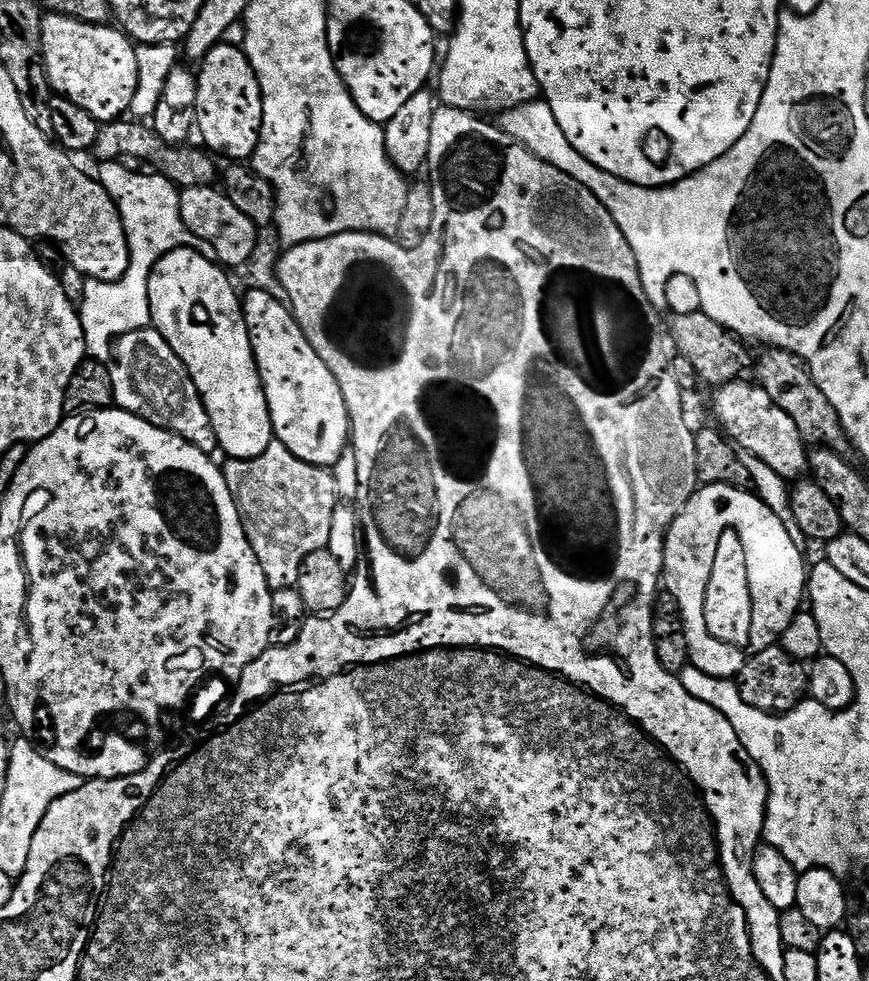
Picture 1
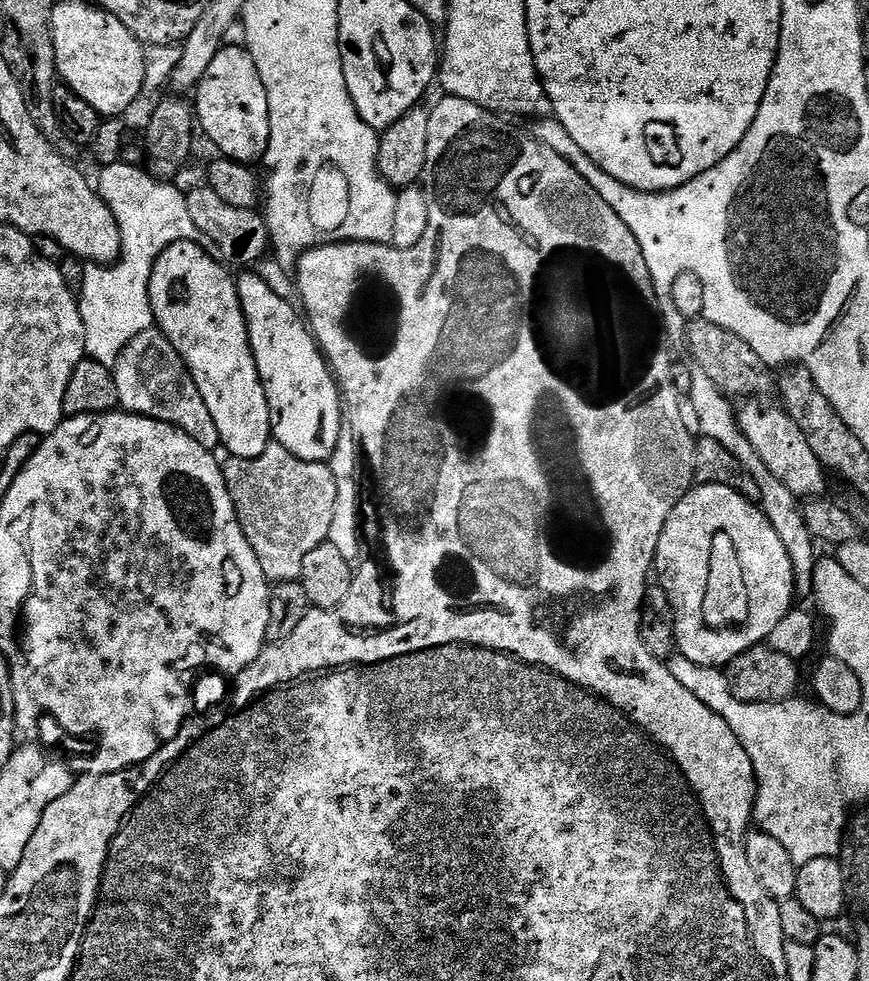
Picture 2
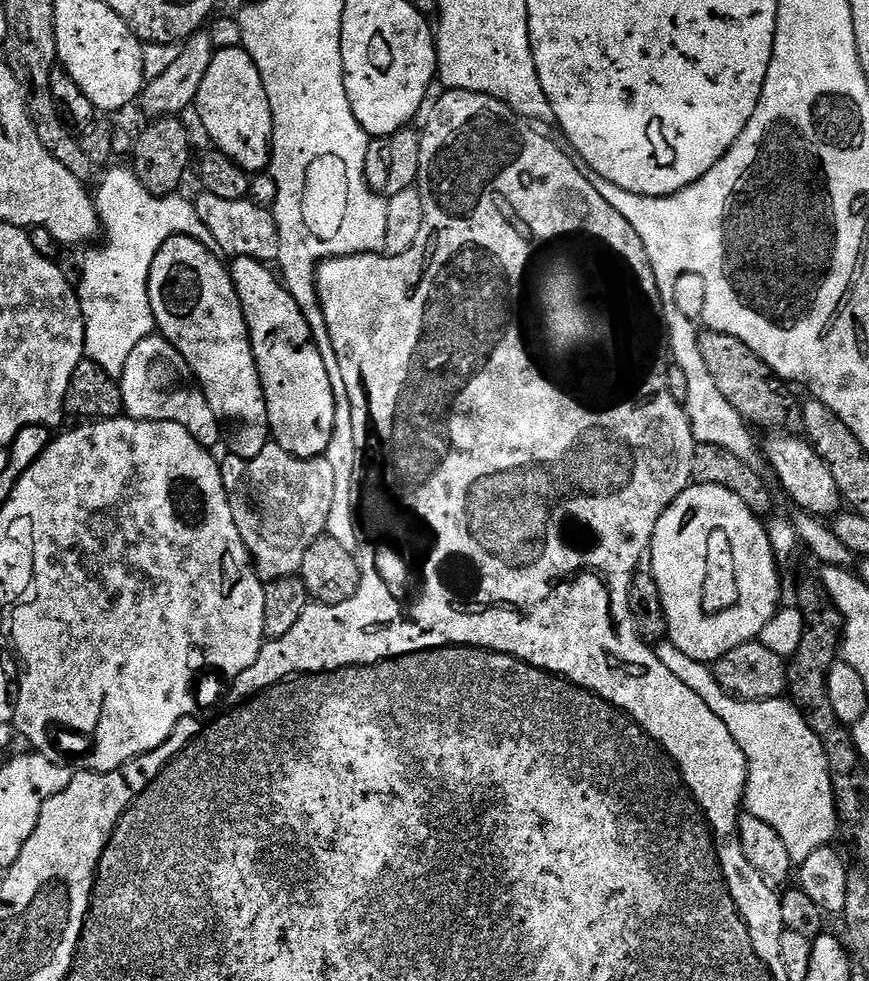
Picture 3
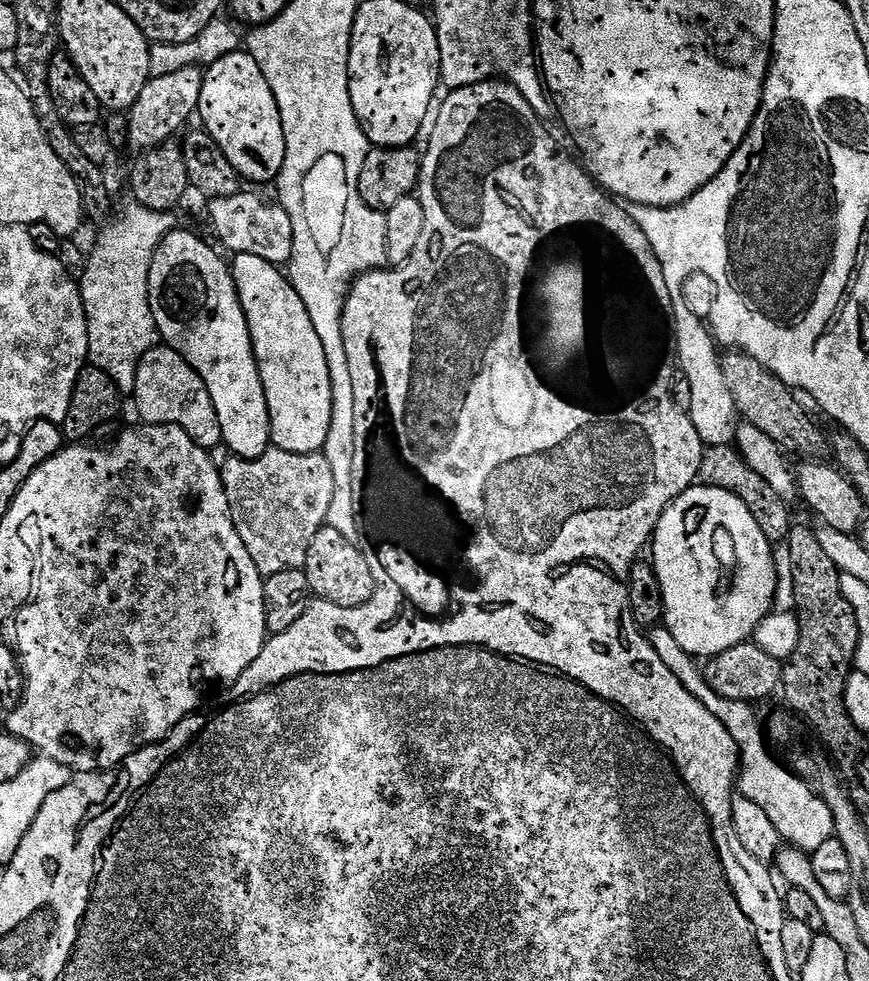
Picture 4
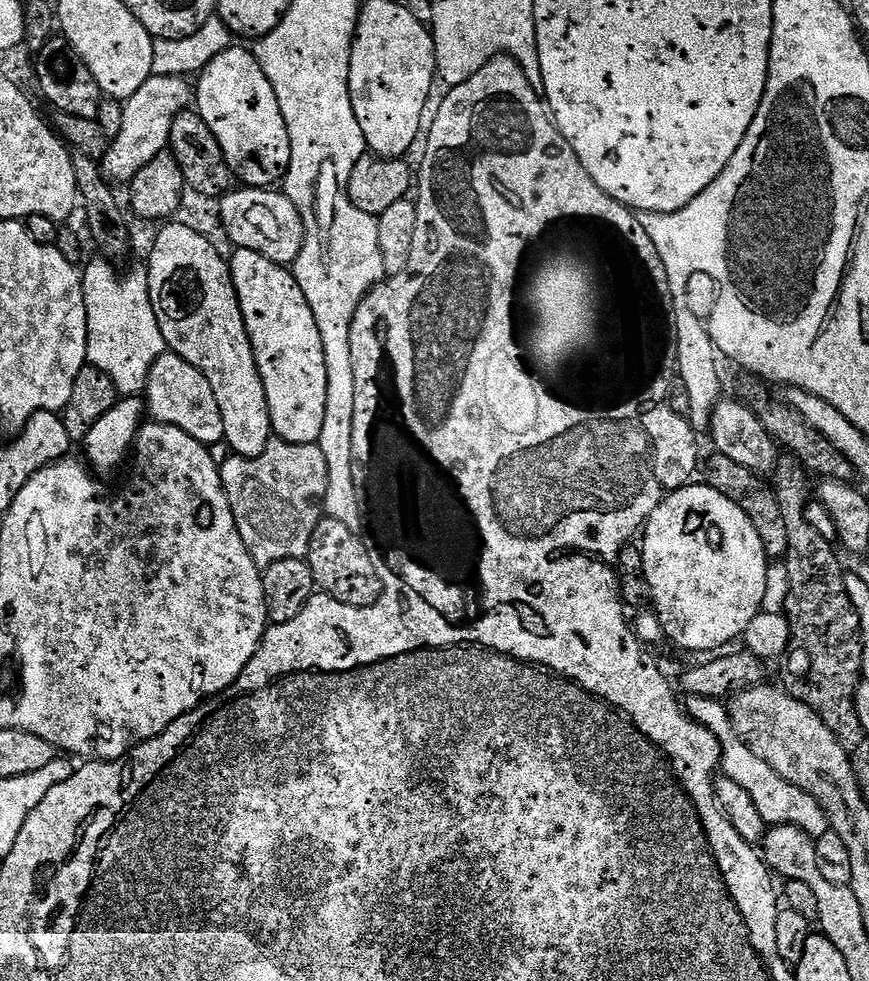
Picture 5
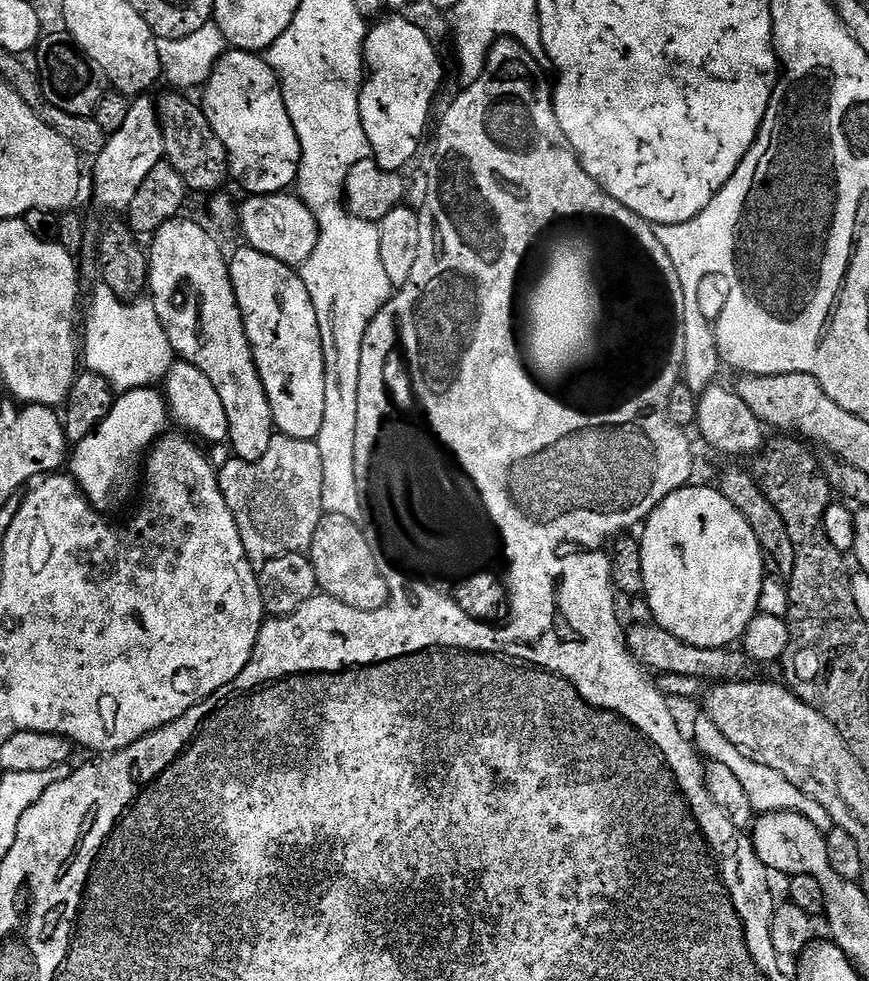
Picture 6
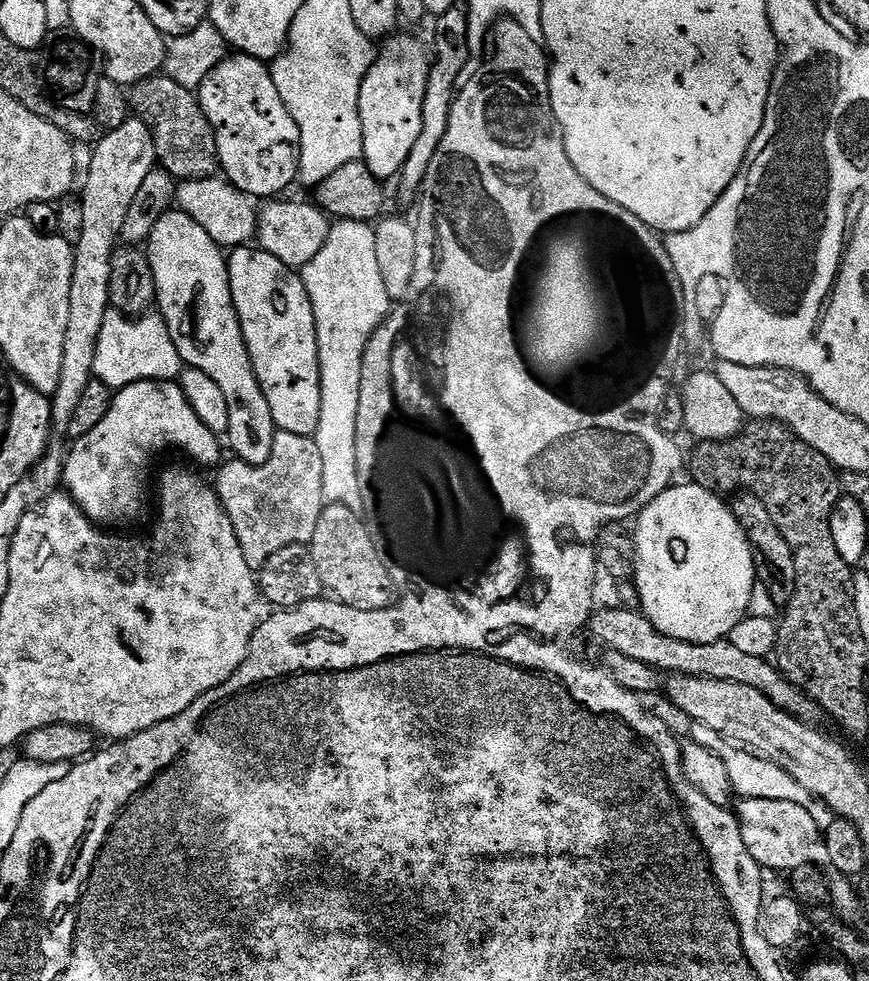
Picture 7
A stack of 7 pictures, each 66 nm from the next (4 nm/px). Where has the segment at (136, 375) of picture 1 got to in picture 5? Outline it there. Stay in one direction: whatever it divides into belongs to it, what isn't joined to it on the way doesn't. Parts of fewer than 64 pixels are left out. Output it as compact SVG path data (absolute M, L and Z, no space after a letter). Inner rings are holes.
M164 351L158 357L149 372L142 396L146 401L147 415L155 423L178 426L186 430L190 438L205 446L224 440L222 410L218 410L218 401L214 399L214 390L210 390L210 382L206 382L206 378L202 378L202 374L178 354Z

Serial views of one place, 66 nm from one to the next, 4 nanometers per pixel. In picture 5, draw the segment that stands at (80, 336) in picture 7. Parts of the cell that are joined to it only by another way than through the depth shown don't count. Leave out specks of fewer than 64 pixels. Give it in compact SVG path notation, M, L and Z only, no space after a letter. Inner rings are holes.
M153 75L142 82L141 88L129 100L123 101L122 130L110 140L108 153L102 161L102 171L109 181L127 185L136 177L138 170L146 166L146 162L154 162L154 158L168 148L174 118L189 111L194 100L193 85L188 83L182 76Z

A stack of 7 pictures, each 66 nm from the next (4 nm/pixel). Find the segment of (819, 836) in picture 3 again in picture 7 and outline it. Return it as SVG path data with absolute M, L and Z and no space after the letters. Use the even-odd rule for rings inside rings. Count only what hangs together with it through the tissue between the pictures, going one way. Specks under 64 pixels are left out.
M692 724L690 730L692 730L692 735L690 735L692 742L698 746L704 746L706 750L716 752L718 758L722 758L722 762L726 764L726 770L729 771L733 793L737 797L746 800L766 798L774 802L794 802L798 806L802 806L802 810L806 810L806 814L810 814L810 818L814 818L814 822L818 822L821 830L827 830L831 826L834 819L831 810L822 801L810 795L805 788L798 786L798 782L794 782L794 778L790 778L790 774L786 774L786 770L782 770L778 765L766 762L762 758L752 756L743 748L729 744L727 740L721 740L717 732L710 730L710 726Z

